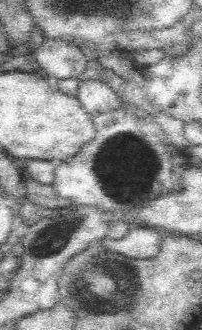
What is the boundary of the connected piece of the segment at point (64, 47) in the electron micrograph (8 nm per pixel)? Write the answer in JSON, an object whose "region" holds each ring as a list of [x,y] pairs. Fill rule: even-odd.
{"region":[[[44,38],[42,46],[34,50],[36,64],[40,66],[46,78],[66,80],[66,78],[80,78],[88,68],[88,58],[82,54],[76,42]]]}

